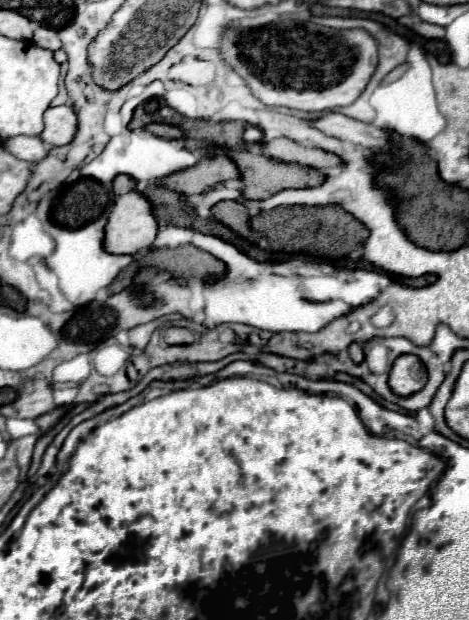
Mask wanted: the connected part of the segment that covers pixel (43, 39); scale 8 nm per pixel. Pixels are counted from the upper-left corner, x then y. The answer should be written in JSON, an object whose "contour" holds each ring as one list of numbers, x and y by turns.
{"contour":[[39,26,35,30,35,36,33,36,33,42,39,46,39,48,45,48,45,50,61,50,61,40,57,36,57,32,53,28,47,28,47,26]]}

